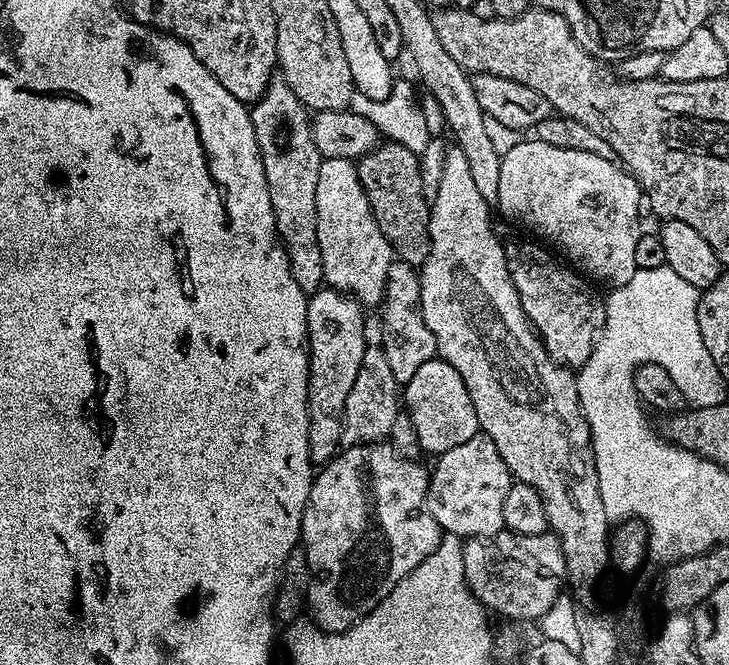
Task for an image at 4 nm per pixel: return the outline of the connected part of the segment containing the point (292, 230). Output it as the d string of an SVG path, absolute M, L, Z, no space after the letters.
M282 78L273 79L262 98L251 105L254 138L260 151L260 167L266 178L266 186L270 190L270 206L276 215L276 234L279 243L284 245L288 256L288 269L294 274L294 282L302 286L305 294L311 294L325 287L324 271L322 270L322 250L318 246L318 230L316 229L316 195L318 194L318 170L321 155L314 142L312 121L309 109L290 90L290 86Z

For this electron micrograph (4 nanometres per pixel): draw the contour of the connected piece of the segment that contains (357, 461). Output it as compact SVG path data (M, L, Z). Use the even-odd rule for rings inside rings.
M388 442L353 444L337 452L327 464L323 465L315 473L312 489L306 502L304 517L300 523L300 534L302 537L302 551L304 557L308 560L306 604L310 612L312 608L311 619L323 632L347 632L348 629L353 628L367 612L373 612L380 605L382 598L386 598L386 594L390 594L390 590L394 590L394 586L398 582L402 582L402 578L406 578L406 574L410 574L410 570L414 570L414 566L421 564L439 546L442 530L438 526L438 522L434 522L431 514L426 510L422 510L428 499L428 477L430 472L427 467L424 469L422 465L415 464L416 462L415 459L400 455Z

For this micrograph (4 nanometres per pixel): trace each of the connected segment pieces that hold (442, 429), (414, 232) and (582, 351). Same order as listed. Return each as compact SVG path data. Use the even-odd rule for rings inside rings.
M439 358L423 364L402 388L402 404L406 409L407 423L416 431L420 452L439 454L462 446L480 432L478 414L474 414L474 402L470 402L470 390L462 382L462 374L450 366L450 362Z
M392 141L379 143L356 164L359 181L370 202L379 229L392 246L395 257L417 268L429 254L430 201L422 188L419 155Z
M520 240L514 241L513 244L505 243L506 266L510 270L514 290L518 290L522 310L533 328L536 329L536 335L544 343L544 349L552 355L557 364L576 370L590 358L596 340L600 336L600 331L604 325L604 300L601 297L596 297L588 289L590 287L589 281L581 276L579 272L573 270L567 263L557 259L547 247L541 246L539 243L536 244L523 244Z

